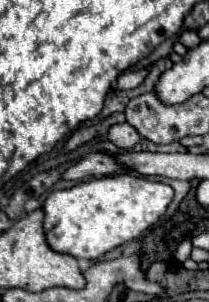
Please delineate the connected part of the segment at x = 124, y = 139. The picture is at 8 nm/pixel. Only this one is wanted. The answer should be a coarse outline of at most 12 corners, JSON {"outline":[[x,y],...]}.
{"outline":[[116,124],[108,132],[120,150],[132,150],[140,134],[130,124]]}

